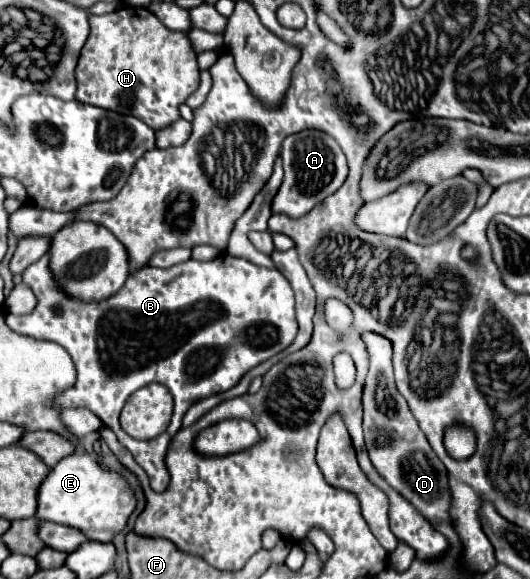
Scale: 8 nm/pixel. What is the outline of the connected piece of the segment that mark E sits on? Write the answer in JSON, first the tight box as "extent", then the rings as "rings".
{"extent":[35,452,133,542],"rings":[[[73,452],[59,460],[41,482],[37,492],[35,518],[63,526],[75,526],[89,540],[111,542],[113,536],[125,528],[133,508],[133,492],[119,474],[99,466],[89,454]]]}

